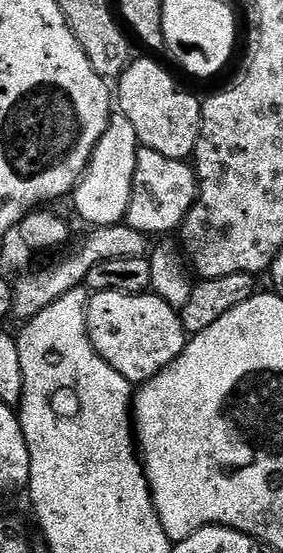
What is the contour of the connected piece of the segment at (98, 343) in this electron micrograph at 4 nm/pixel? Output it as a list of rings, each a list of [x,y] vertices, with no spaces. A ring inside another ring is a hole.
[[[99,292],[89,294],[89,306],[85,310],[87,316],[87,332],[95,352],[119,372],[130,384],[144,384],[149,382],[163,368],[167,368],[185,351],[187,335],[179,310],[172,307],[166,300],[157,294],[146,292],[144,294],[124,294],[123,292]]]

